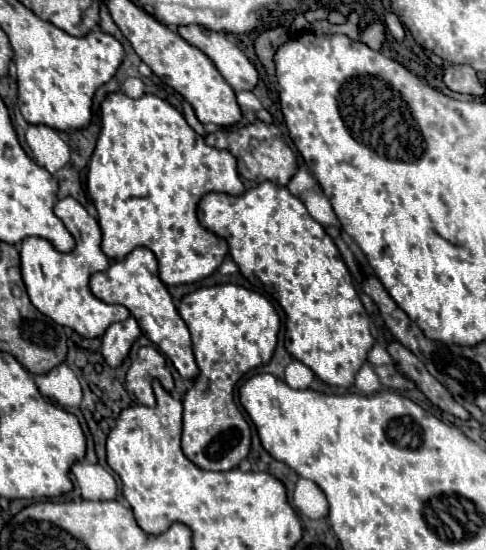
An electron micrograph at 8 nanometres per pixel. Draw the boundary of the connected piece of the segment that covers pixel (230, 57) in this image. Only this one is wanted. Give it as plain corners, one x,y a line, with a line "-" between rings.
199,25
179,27
177,33
203,51
213,65
219,69
223,79
235,89
235,91
253,91
259,83
259,73
255,65
245,57
245,53
231,43
223,33
213,33
207,29
201,29

